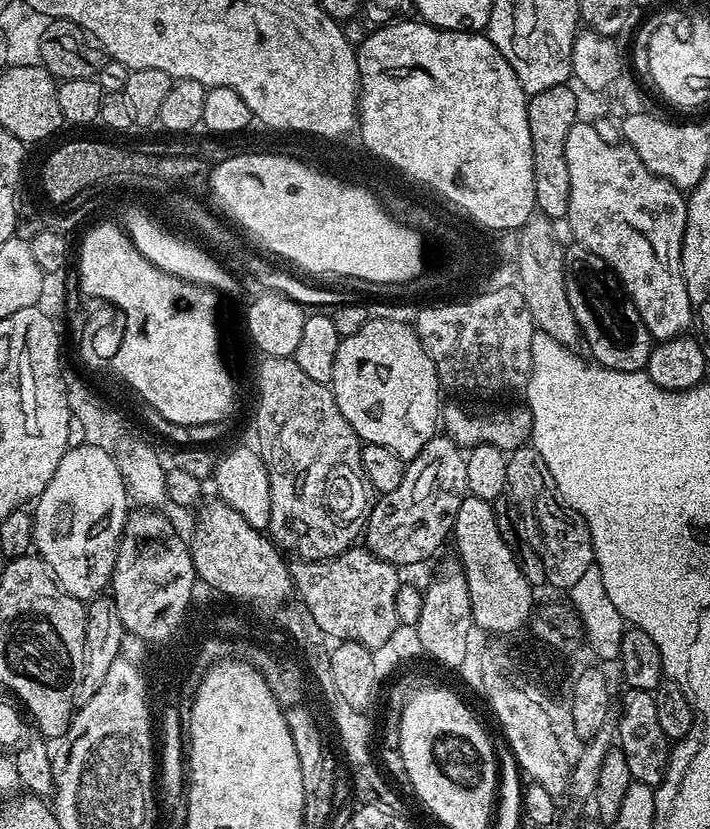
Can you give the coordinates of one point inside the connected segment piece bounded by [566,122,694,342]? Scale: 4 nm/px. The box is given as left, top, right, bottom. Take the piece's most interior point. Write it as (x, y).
(634, 220)

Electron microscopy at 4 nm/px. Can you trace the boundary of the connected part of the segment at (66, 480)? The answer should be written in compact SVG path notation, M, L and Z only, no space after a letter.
M83 442L77 445L77 448L76 445L69 447L62 462L58 462L58 470L54 470L54 478L50 478L46 490L35 501L32 543L64 592L79 600L91 602L111 585L116 547L120 545L120 535L124 533L124 524L128 521L130 501L122 482L122 474L116 465L116 456L98 446Z

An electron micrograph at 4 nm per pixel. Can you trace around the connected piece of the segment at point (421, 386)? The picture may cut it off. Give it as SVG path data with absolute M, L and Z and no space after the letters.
M380 316L377 320L376 317L370 318L358 334L343 337L334 358L334 378L330 387L338 410L342 410L346 422L350 422L364 444L386 446L386 450L394 450L394 454L407 462L422 451L432 436L437 435L442 409L440 375L409 321L407 324L404 320L391 320L388 316Z

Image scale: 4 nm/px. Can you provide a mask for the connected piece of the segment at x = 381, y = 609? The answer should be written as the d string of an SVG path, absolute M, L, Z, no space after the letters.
M364 546L347 548L345 552L332 556L329 560L297 559L295 563L290 568L295 595L299 603L309 608L310 614L314 616L318 626L328 638L336 642L353 640L368 649L375 650L387 645L391 636L396 634L398 627L396 599L402 583L402 577L396 573L399 572L397 565L379 560Z

